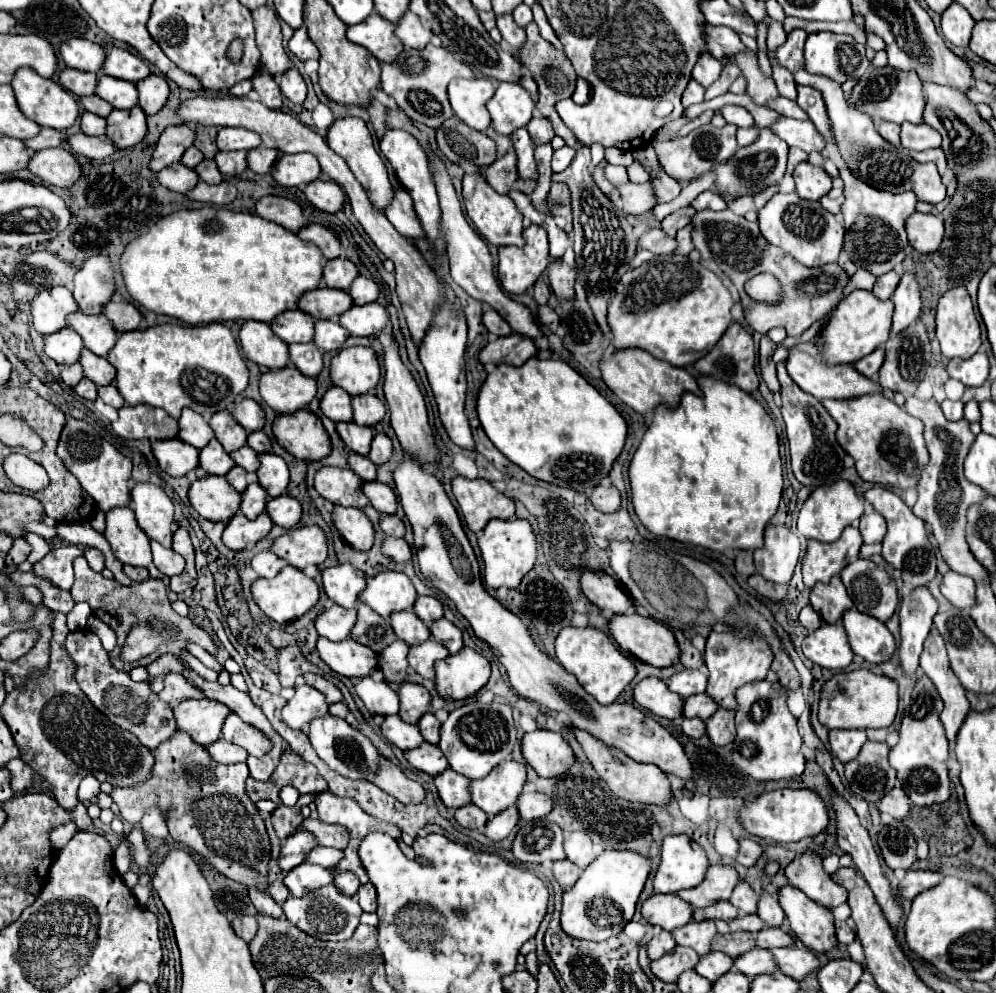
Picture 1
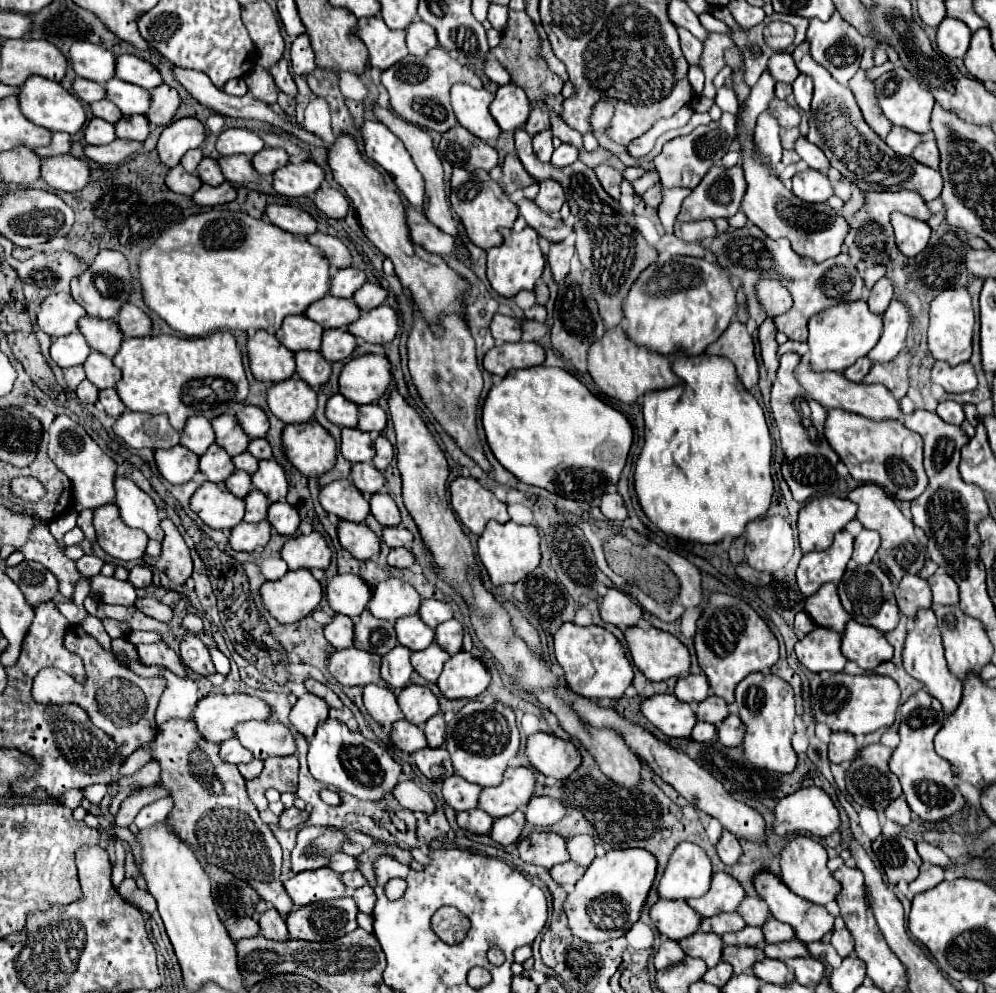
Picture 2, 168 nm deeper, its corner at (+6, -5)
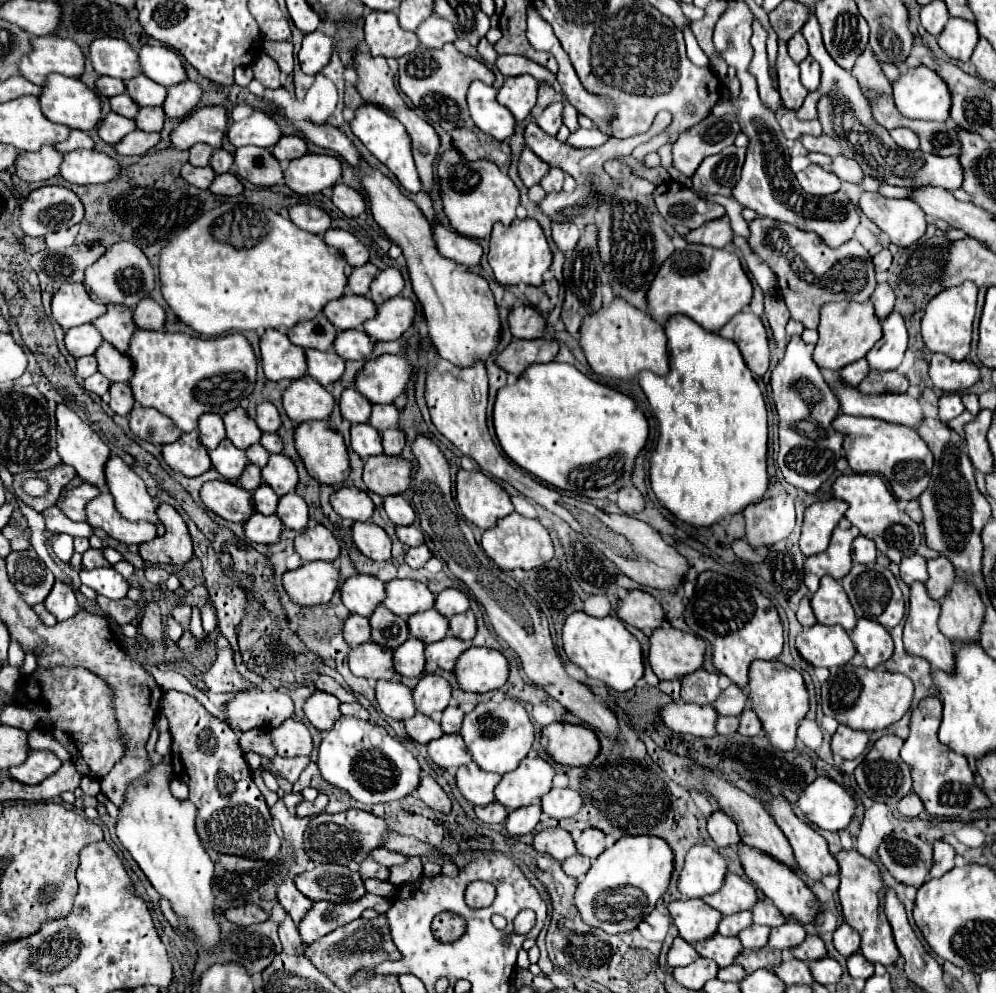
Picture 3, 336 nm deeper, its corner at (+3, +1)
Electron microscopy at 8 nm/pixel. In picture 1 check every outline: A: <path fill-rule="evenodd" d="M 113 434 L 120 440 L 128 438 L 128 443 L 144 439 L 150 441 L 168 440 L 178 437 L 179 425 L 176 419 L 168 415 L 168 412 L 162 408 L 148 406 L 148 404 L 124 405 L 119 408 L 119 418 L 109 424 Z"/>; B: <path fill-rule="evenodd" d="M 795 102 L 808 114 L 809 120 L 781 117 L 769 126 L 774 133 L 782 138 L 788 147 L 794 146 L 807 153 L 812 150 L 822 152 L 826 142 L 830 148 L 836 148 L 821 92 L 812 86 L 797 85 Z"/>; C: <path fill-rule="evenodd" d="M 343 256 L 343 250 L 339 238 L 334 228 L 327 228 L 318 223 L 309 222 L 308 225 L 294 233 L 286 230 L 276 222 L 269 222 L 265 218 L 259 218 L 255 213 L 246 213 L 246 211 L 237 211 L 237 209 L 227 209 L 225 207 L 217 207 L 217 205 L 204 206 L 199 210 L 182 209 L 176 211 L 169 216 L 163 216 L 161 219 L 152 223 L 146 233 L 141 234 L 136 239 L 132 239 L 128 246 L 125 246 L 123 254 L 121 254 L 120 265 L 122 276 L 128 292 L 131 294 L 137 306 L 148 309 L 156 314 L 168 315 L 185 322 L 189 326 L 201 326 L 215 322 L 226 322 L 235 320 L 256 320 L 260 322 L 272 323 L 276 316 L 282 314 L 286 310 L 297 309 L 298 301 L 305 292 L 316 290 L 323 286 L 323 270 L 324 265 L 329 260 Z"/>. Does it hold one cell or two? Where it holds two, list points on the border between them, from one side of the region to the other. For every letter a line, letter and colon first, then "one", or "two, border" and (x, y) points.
A: one
B: two, border (809, 118), (818, 130), (825, 142)
C: two, border (296, 234), (304, 240), (311, 241), (321, 251), (326, 261)

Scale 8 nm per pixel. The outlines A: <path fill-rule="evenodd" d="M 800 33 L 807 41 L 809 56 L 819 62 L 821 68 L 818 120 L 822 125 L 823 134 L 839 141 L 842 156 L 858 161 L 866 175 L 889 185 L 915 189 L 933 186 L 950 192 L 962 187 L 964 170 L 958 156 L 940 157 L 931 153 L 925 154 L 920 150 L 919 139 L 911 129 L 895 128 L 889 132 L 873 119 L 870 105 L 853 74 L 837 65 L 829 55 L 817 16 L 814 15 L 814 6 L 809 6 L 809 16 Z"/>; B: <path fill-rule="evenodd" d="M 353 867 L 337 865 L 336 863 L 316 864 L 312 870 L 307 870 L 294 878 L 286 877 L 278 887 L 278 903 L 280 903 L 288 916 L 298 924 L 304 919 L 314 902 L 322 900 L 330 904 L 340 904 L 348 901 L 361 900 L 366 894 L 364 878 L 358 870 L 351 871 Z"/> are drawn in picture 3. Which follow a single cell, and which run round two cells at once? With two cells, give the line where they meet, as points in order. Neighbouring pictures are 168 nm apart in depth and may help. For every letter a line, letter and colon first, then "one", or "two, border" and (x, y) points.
A: two, border (890, 132), (890, 137), (902, 148), (907, 150), (919, 148)
B: two, border (294, 878), (293, 883), (307, 897), (314, 901)

